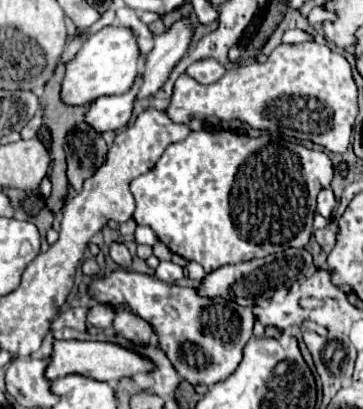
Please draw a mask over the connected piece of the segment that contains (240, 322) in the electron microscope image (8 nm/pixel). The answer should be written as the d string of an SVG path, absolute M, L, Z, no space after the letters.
M116 269L110 277L94 279L90 297L100 303L118 307L126 303L136 315L146 319L158 331L158 341L178 375L192 385L216 385L228 379L242 361L244 345L252 339L254 315L250 307L240 307L224 299L208 299L194 293L190 287L172 287L150 275L140 275L130 269Z

